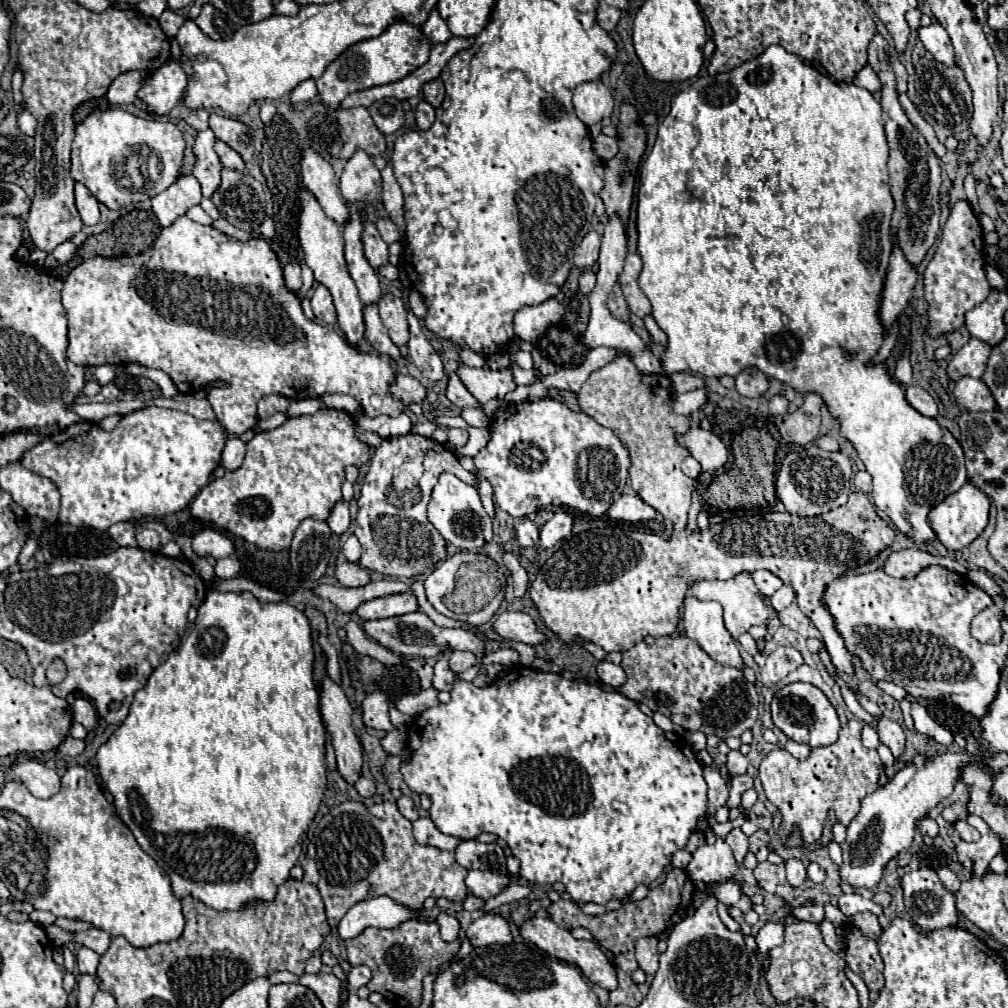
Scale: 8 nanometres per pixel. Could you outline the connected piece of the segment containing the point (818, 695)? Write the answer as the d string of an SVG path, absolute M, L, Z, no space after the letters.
M795 682L783 686L779 692L775 692L771 700L771 714L773 714L773 724L789 738L799 744L809 744L811 748L817 746L829 746L837 740L839 732L839 718L827 696L813 684L805 682Z

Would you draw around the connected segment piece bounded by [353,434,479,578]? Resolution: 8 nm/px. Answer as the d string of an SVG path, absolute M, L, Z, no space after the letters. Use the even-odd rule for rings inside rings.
M417 434L385 438L383 444L373 450L369 472L363 478L361 496L357 500L357 518L353 522L353 534L363 548L359 566L383 576L417 578L447 558L445 540L427 520L431 490L443 472L451 472L475 488L479 486L479 478L465 470L447 446L431 438Z

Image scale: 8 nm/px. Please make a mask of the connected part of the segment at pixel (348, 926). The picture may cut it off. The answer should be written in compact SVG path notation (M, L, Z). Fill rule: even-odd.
M387 896L357 902L339 922L339 936L343 940L359 936L365 928L395 928L413 918L413 912Z

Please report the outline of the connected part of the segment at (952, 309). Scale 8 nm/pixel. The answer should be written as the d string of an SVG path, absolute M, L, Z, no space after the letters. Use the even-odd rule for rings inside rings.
M957 202L951 208L947 224L941 234L941 242L935 256L925 268L925 300L929 302L929 334L939 336L963 326L967 310L979 306L989 296L989 282L983 270L983 230L979 218L967 202Z

